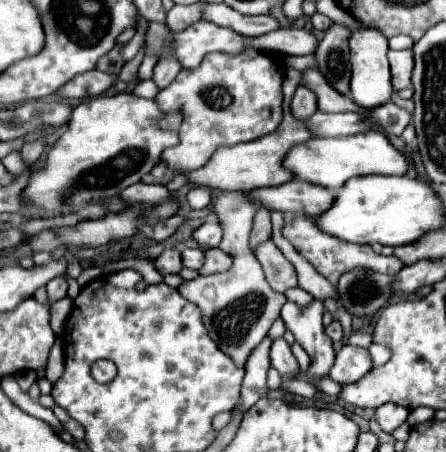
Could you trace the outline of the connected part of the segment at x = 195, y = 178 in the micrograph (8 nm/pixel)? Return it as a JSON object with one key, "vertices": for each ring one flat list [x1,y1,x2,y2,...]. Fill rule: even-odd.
{"vertices":[[287,69,282,85,283,119,276,131,272,131,272,133,268,133,256,141,216,149,212,159,200,171,186,173,190,177,190,183,192,185,206,185,206,187,220,189,220,191,254,191,258,187,276,187,276,185,292,181,294,179,292,171,288,171,282,165,284,155,290,151,290,147,294,147,298,143,306,143,308,139,314,137,312,131,308,131,308,127,304,127,304,121,294,119,290,111,290,103,300,80,301,74,299,72]]}

